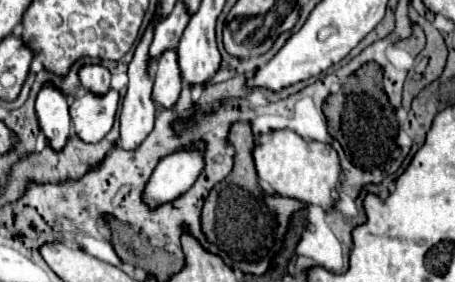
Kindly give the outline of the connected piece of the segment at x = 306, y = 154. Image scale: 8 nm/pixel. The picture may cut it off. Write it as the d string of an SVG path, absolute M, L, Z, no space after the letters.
M292 129L258 133L254 139L258 143L254 143L252 157L254 157L256 173L264 185L272 187L278 195L294 197L302 203L314 203L320 205L322 209L332 207L330 193L340 183L338 155L332 149L332 145L322 141L306 141Z

